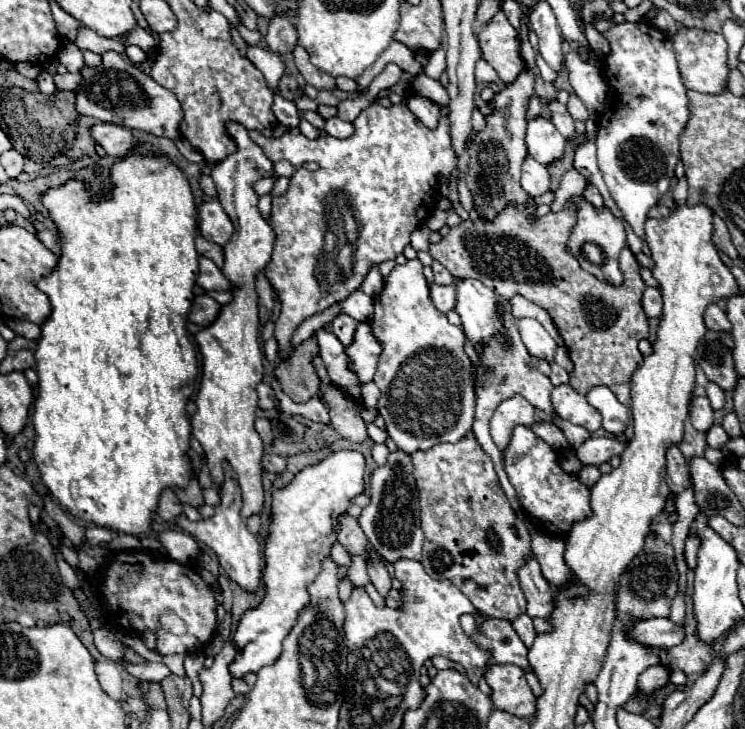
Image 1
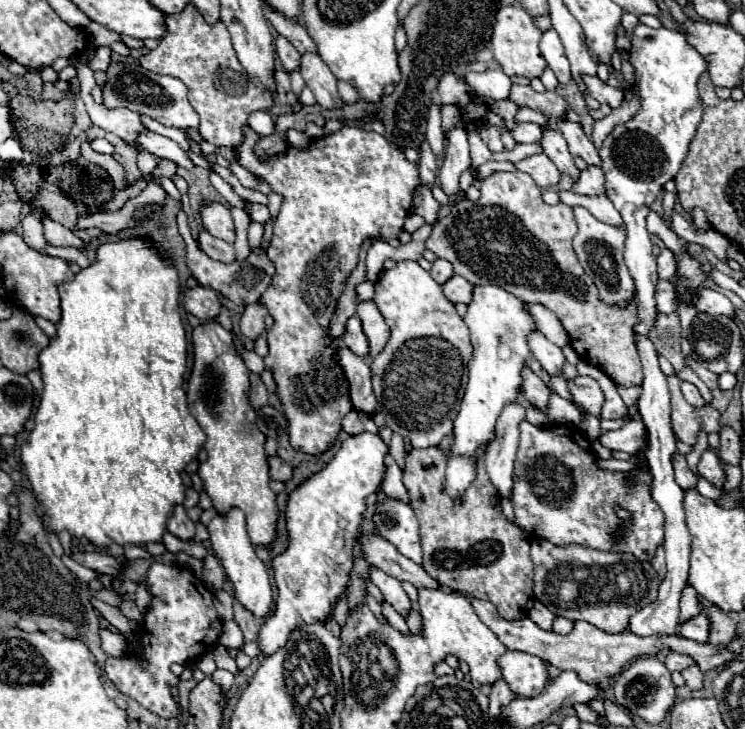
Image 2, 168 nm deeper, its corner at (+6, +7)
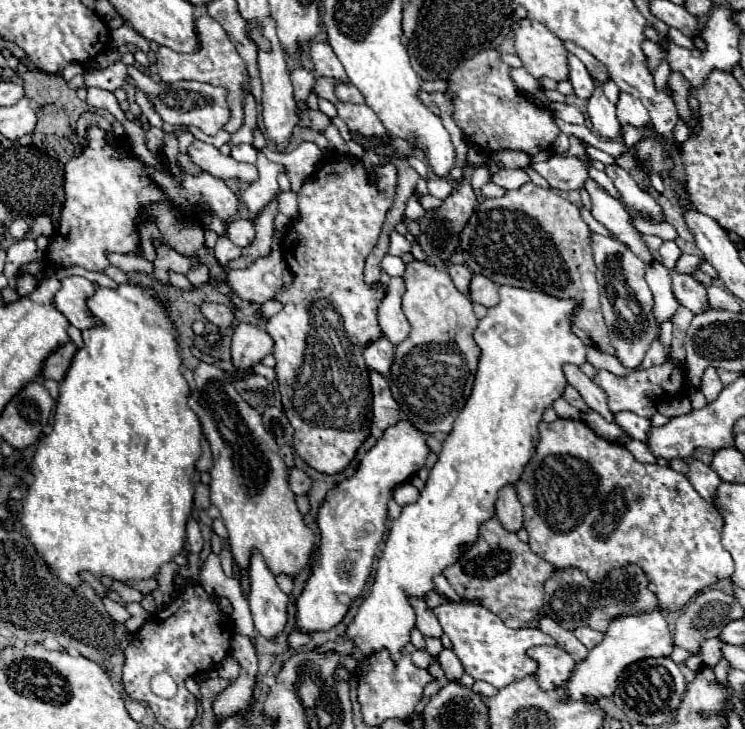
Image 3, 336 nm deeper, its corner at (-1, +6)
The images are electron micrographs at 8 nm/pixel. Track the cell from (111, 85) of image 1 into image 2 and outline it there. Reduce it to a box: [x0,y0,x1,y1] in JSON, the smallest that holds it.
[103,61,199,129]

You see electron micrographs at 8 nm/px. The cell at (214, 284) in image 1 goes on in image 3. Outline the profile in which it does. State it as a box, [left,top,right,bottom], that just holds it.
[230,250,285,304]

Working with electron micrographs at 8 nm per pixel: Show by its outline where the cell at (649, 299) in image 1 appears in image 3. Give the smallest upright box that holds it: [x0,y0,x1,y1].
[672,272,708,314]

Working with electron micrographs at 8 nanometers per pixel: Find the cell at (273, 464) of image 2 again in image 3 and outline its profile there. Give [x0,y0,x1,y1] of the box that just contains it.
[288,468,310,494]

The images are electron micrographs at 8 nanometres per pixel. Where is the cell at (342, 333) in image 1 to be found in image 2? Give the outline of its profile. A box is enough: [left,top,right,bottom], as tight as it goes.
[343,317,369,357]

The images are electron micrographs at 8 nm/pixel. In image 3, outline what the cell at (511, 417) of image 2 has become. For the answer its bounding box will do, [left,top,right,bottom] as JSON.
[496,486,522,532]

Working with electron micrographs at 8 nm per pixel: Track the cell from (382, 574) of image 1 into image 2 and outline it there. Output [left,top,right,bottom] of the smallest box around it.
[371,567,411,617]

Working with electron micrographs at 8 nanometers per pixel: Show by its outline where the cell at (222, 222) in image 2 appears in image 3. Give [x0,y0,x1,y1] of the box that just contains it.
[226,218,254,248]

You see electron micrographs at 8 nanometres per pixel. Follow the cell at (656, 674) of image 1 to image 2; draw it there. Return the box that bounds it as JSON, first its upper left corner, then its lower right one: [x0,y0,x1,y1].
[665,651,695,671]

